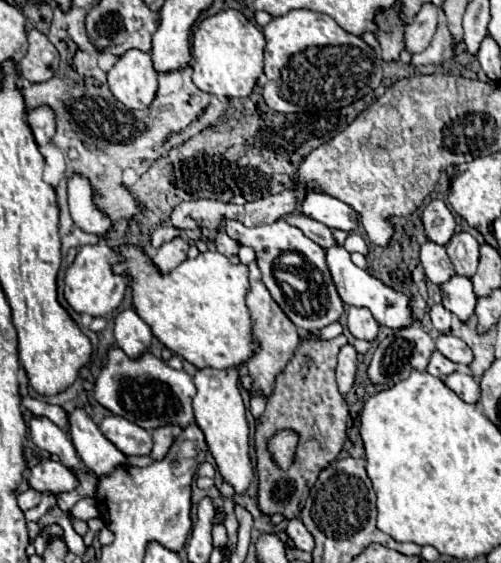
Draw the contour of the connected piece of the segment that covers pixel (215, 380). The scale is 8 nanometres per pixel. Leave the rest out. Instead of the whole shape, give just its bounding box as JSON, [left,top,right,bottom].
[193,368,253,494]

